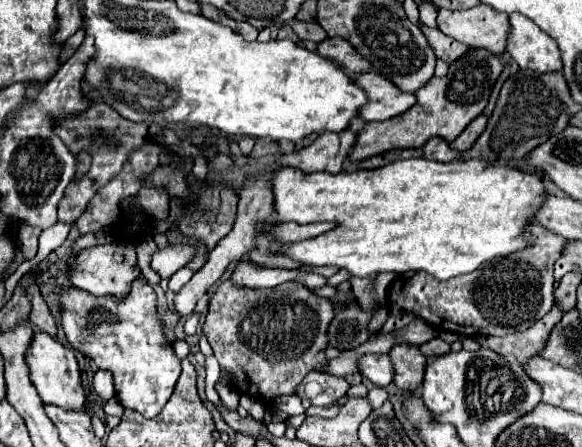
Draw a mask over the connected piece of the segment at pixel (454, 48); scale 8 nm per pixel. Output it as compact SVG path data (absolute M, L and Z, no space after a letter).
M419 23L419 29L423 31L423 35L427 37L431 49L435 51L435 55L439 59L443 59L445 63L453 63L457 57L461 57L465 51L467 51L467 45L443 35L439 29L433 29L433 27L427 27L425 23Z

